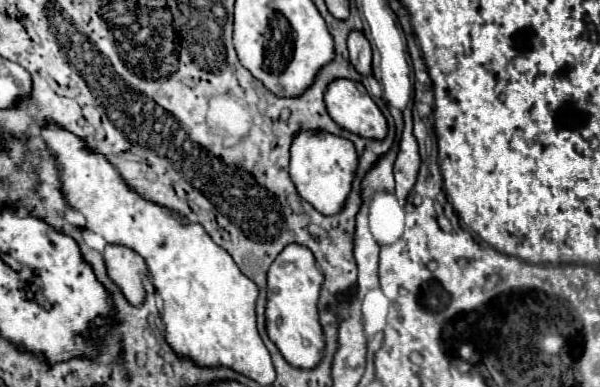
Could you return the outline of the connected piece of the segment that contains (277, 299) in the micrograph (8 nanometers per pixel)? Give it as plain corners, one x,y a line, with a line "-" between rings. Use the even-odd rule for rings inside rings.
288,244
288,248
280,252
268,270
268,336
278,346
284,360
294,368
312,370
322,362
320,352
326,346
318,320
318,298
322,284
324,274
316,266
312,252
308,252
308,248
300,248
300,244

